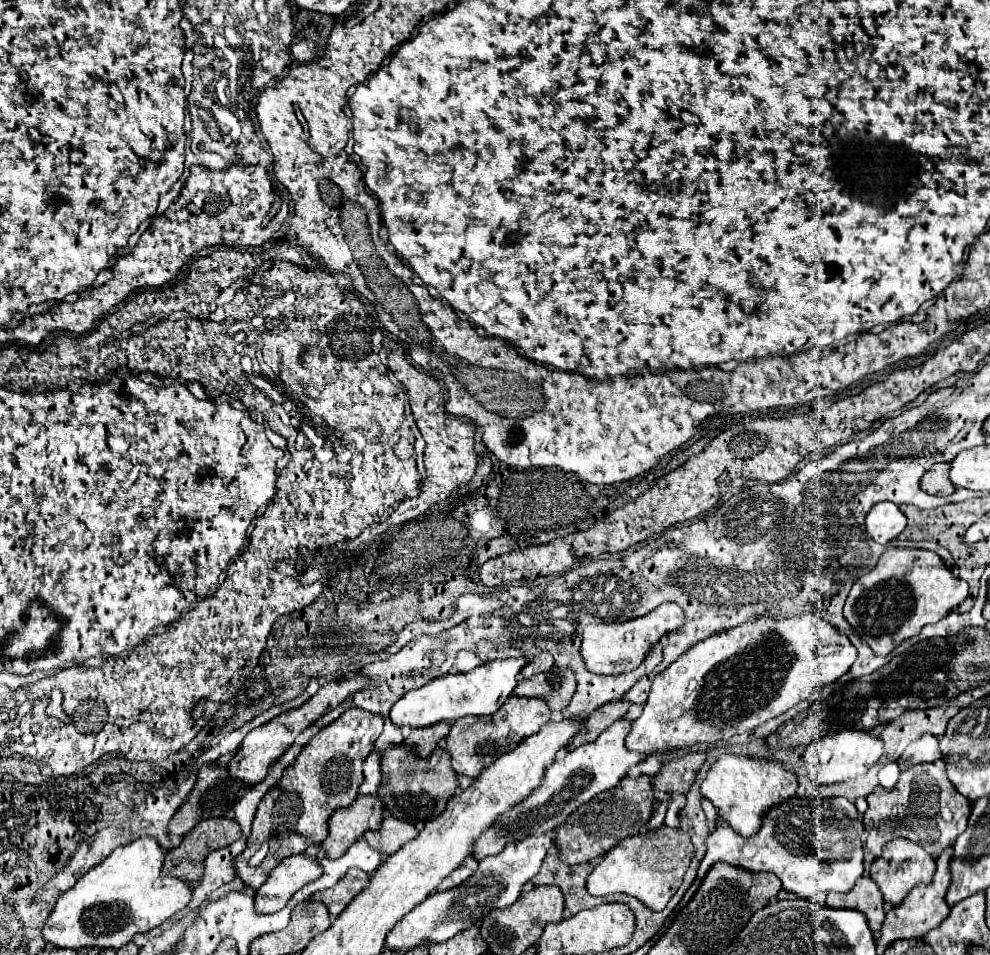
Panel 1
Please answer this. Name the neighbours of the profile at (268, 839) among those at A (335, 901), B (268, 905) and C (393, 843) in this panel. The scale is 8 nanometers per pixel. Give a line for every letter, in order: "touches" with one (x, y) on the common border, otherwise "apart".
A: apart
B: touches (276, 866)
C: apart

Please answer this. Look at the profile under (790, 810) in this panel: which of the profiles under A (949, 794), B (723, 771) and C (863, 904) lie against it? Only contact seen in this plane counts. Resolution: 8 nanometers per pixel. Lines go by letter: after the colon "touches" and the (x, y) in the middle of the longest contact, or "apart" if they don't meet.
A: touches (863, 828)
B: touches (760, 821)
C: touches (853, 885)

